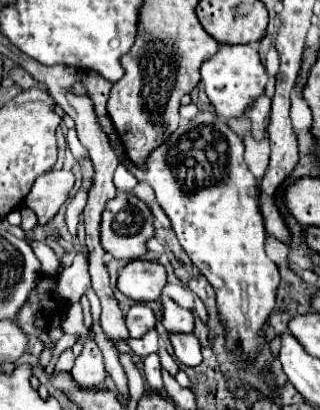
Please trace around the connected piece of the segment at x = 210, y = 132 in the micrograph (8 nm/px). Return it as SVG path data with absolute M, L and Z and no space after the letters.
M198 113L194 119L182 121L168 141L148 155L144 167L138 167L128 161L110 117L104 115L98 121L110 145L122 155L122 165L140 183L154 189L180 245L214 287L228 347L238 347L242 359L256 355L262 347L262 325L274 307L280 275L264 251L266 231L256 201L258 189L244 161L242 139L216 115Z

